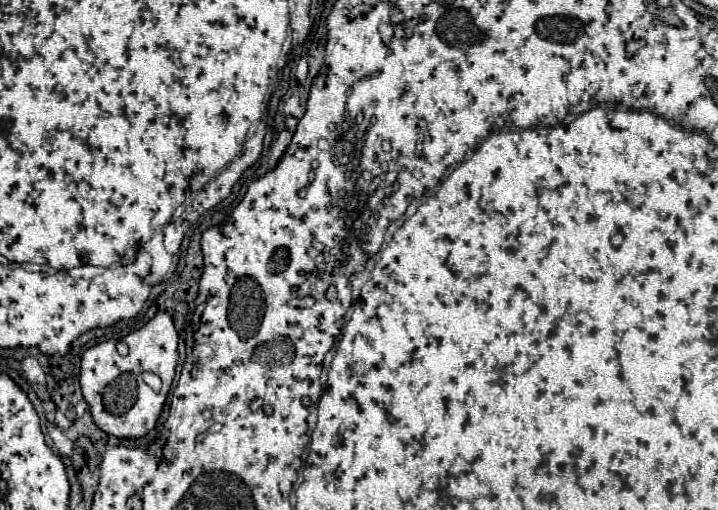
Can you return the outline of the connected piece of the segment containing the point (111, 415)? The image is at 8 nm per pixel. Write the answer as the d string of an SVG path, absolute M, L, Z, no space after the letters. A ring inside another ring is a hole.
M158 312L144 328L121 339L128 345L128 356L120 356L116 350L117 340L96 344L82 354L80 386L84 400L88 402L94 424L116 438L142 438L158 422L168 390L174 380L178 364L178 332L168 312ZM142 372L154 372L162 380L162 390L156 394L142 380Z

